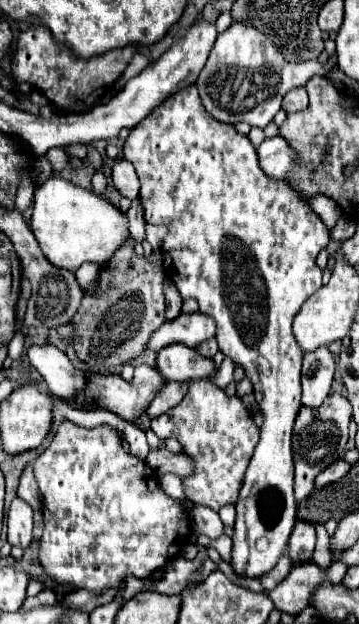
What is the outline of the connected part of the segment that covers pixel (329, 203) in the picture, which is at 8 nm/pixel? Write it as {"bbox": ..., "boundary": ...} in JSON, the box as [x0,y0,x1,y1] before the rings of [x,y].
{"bbox":[309,194,341,230],"boundary":[[[319,194],[315,200],[309,202],[309,206],[317,212],[317,216],[323,220],[323,224],[325,224],[329,230],[333,230],[333,226],[337,224],[337,220],[339,220],[339,216],[341,216],[337,204],[335,204],[331,198],[325,198],[323,194]]]}

